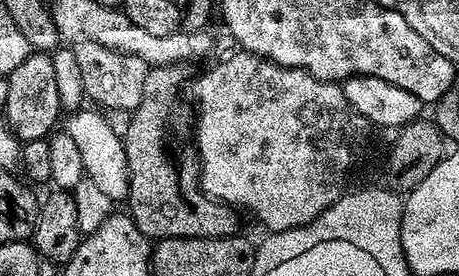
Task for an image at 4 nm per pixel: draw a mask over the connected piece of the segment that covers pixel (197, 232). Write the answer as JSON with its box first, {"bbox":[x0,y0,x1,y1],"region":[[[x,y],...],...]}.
{"bbox":[122,68,240,242],"region":[[[155,68],[153,74],[148,75],[145,82],[145,94],[141,102],[131,113],[129,134],[122,136],[123,149],[127,159],[126,207],[129,206],[129,215],[137,222],[141,234],[150,236],[152,241],[158,242],[169,238],[221,238],[233,236],[240,231],[239,220],[235,217],[236,209],[218,200],[212,200],[203,191],[199,183],[199,162],[194,151],[186,152],[178,148],[171,141],[171,132],[167,127],[171,124],[171,115],[175,112],[175,95],[179,88],[175,85],[175,76],[167,68]]]}

